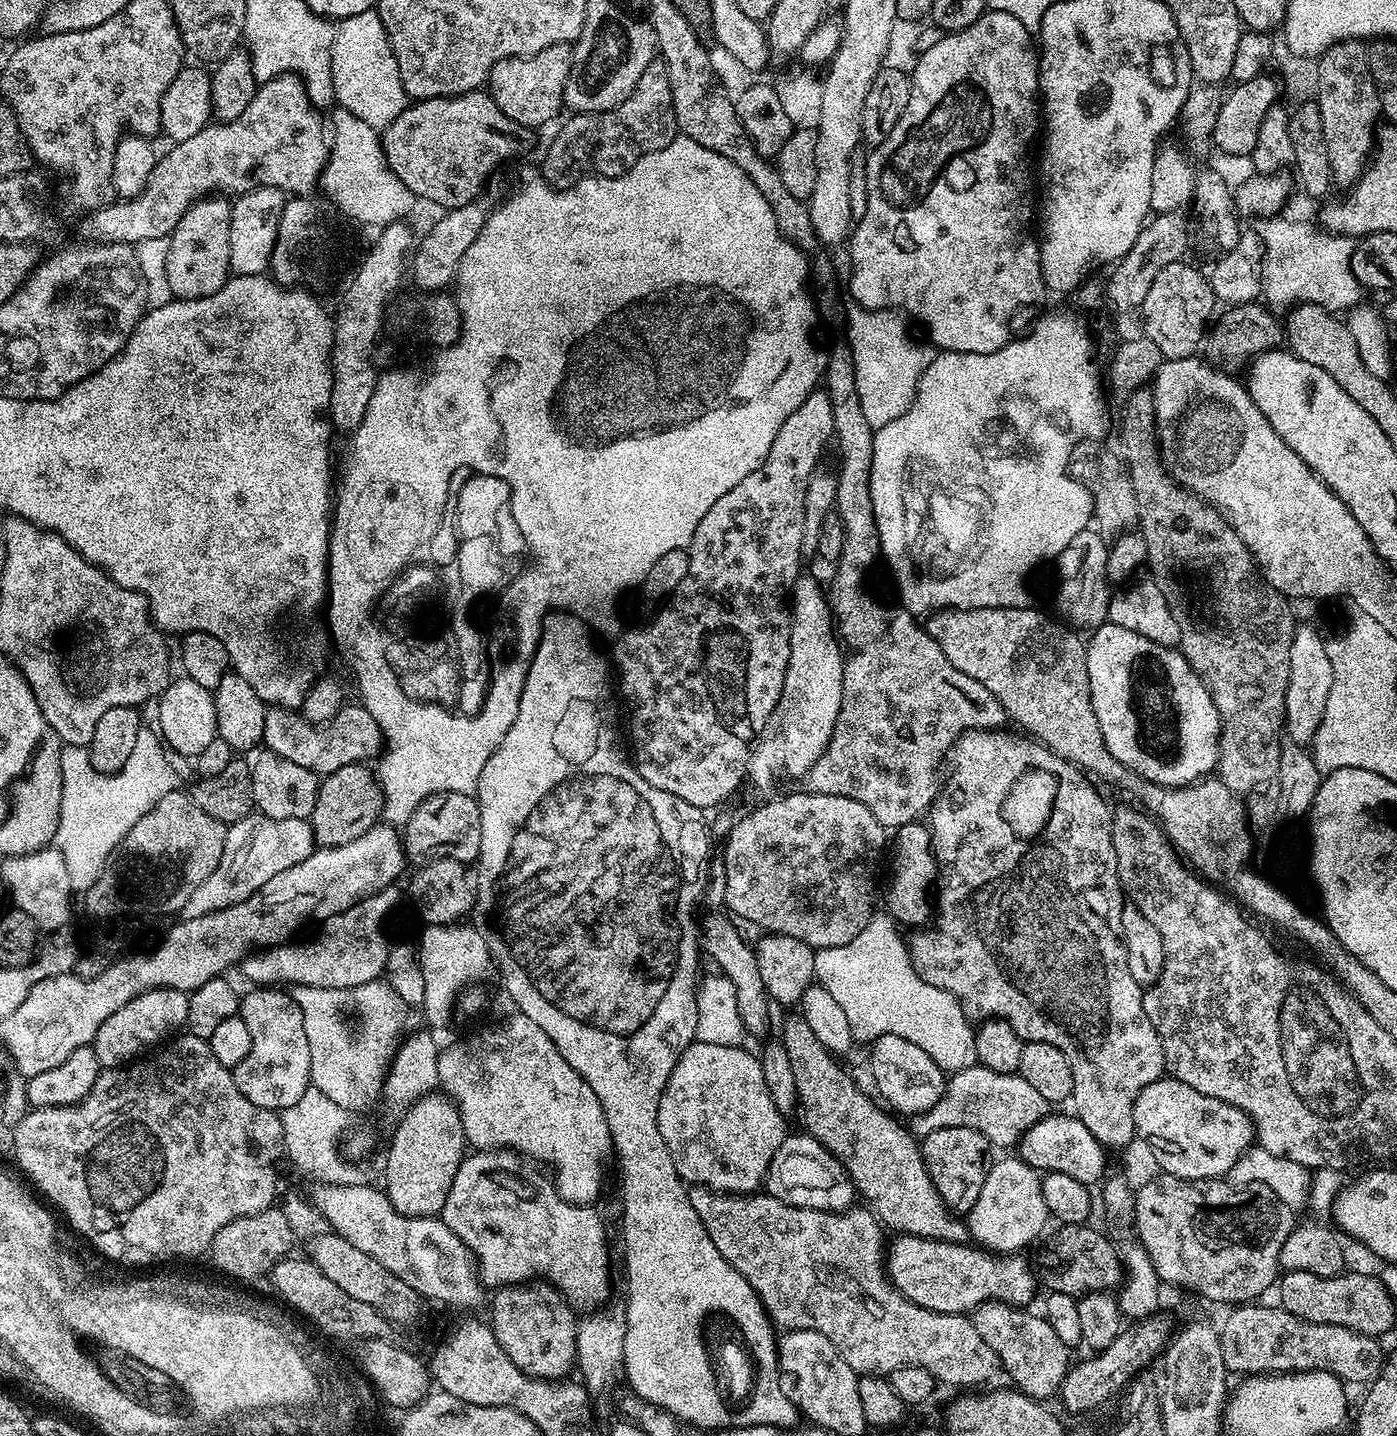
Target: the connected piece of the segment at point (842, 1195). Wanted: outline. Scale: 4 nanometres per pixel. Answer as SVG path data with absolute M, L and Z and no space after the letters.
M807 1134L785 1135L782 1146L778 1146L774 1158L768 1163L768 1174L764 1178L763 1187L767 1195L790 1206L824 1212L843 1212L853 1207L855 1200L852 1199L857 1199L858 1196L856 1187L838 1158Z

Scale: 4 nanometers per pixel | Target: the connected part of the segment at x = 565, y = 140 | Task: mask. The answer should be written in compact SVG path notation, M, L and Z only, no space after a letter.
M653 58L642 70L642 78L638 78L638 86L618 107L609 112L578 112L569 115L569 120L560 128L560 133L552 140L548 148L548 157L544 160L543 179L555 181L556 168L569 168L572 172L591 174L594 176L621 176L630 171L646 154L654 150L662 150L662 146L670 146L670 142L676 139L678 129L676 127L676 115L674 114L674 98L670 94L670 74L666 70L666 62L662 58Z

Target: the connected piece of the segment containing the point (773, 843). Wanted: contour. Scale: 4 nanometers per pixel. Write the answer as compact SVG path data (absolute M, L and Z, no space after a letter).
M805 790L805 792L792 792L789 796L780 796L777 800L768 800L754 809L749 816L742 817L729 830L728 837L724 840L722 895L724 895L725 902L728 903L727 911L740 920L754 922L765 933L794 936L806 942L814 950L846 946L846 942L854 942L854 938L858 938L858 934L862 934L862 930L866 930L866 922L870 922L874 909L877 907L877 905L875 906L876 863L879 862L880 851L884 848L884 836L886 836L886 830L878 822L878 818L874 818L874 814L870 814L870 810L866 810L866 806L862 806L862 802L854 802L854 798L827 796L821 792Z

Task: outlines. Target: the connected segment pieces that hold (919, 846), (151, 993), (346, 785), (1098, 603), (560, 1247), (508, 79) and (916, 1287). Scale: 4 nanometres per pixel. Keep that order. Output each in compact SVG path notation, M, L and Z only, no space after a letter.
M915 820L903 824L895 833L892 880L886 905L889 915L897 923L906 924L910 926L909 928L921 927L929 921L932 914L930 891L938 874L938 865L932 850L931 829L925 823L924 825L920 823L922 822Z
M150 988L126 1002L122 1010L114 1010L114 1014L102 1022L94 1041L101 1065L104 1068L127 1065L144 1054L139 1052L146 1051L151 1044L159 1045L163 1036L171 1037L177 1030L183 1029L188 1022L188 998L189 993L180 992L177 988Z
M367 763L342 766L342 770L334 770L329 776L320 780L318 798L310 817L312 833L319 847L333 848L342 846L346 842L354 842L354 838L366 834L366 830L375 828L381 819L384 811L384 791L380 788L377 773L373 769L371 772L368 767Z
M1076 536L1072 544L1068 544L1068 552L1060 556L1060 562L1054 568L1056 581L1052 584L1052 592L1056 595L1056 608L1061 612L1069 625L1077 629L1095 630L1108 618L1108 602L1110 599L1110 581L1108 578L1109 541L1097 536Z
M476 1150L465 1155L458 1174L454 1174L442 1213L444 1225L471 1252L481 1285L488 1290L499 1290L505 1286L547 1282L577 1309L590 1310L595 1303L606 1303L607 1292L612 1288L612 1276L608 1273L608 1232L595 1207L566 1202L556 1193L555 1183L532 1168L503 1172L496 1168L496 1164L503 1162L503 1156L498 1150Z
M555 44L527 58L500 60L489 70L486 88L506 118L514 118L524 128L539 130L565 107L564 87L571 65L571 47Z
M900 1234L895 1237L896 1241L889 1243L886 1248L886 1268L890 1273L890 1280L895 1287L900 1289L900 1293L908 1300L912 1300L918 1306L929 1308L935 1312L955 1312L957 1314L967 1313L969 1310L979 1308L982 1304L987 1304L989 1300L1001 1300L1003 1304L1010 1304L1013 1306L1028 1306L1032 1299L1036 1296L1036 1280L1038 1284L1038 1276L1032 1273L1032 1268L1028 1265L1028 1260L1024 1254L989 1254L987 1251L979 1250L977 1247L971 1246L967 1243L951 1244L945 1240L931 1240L925 1236L910 1236L907 1234Z

